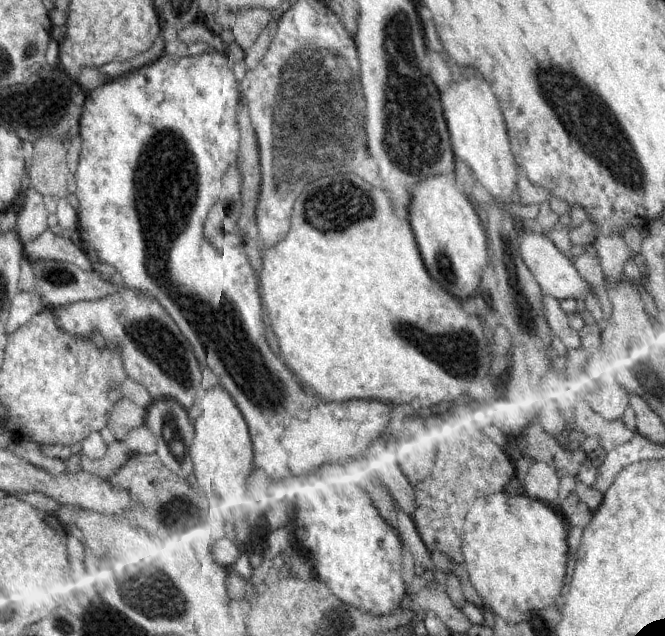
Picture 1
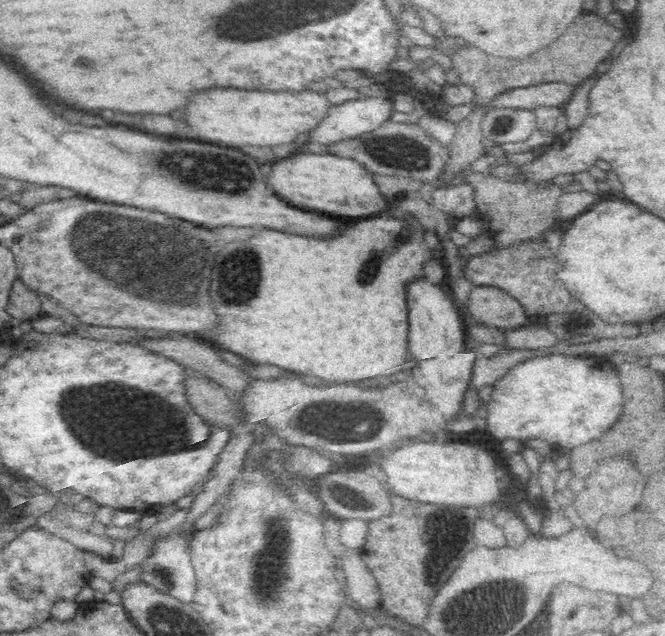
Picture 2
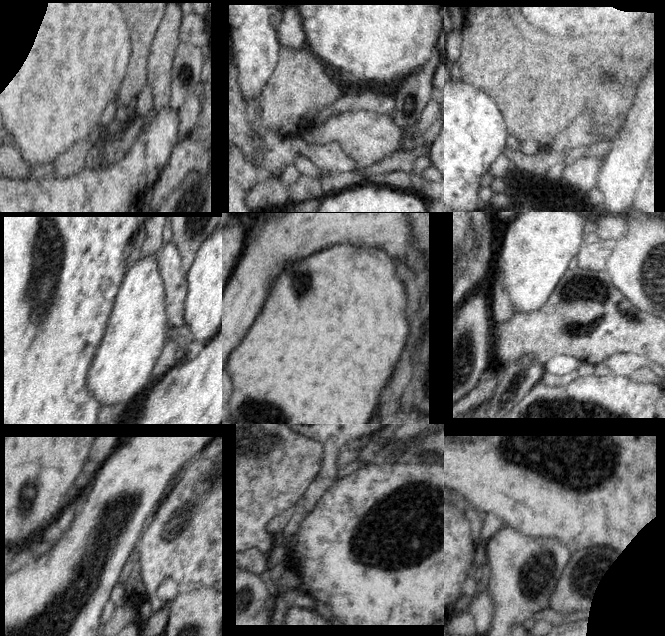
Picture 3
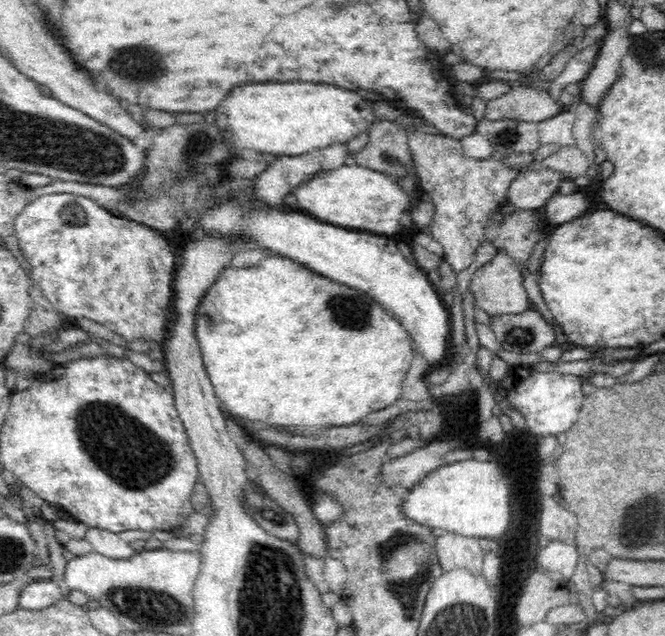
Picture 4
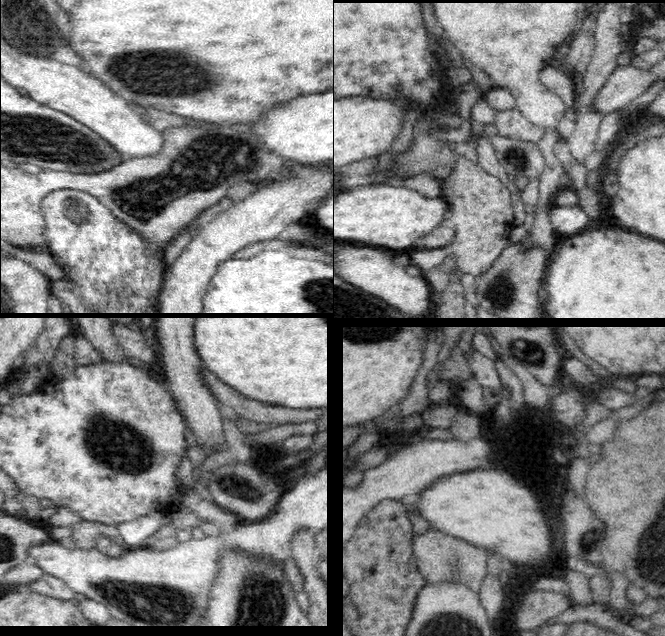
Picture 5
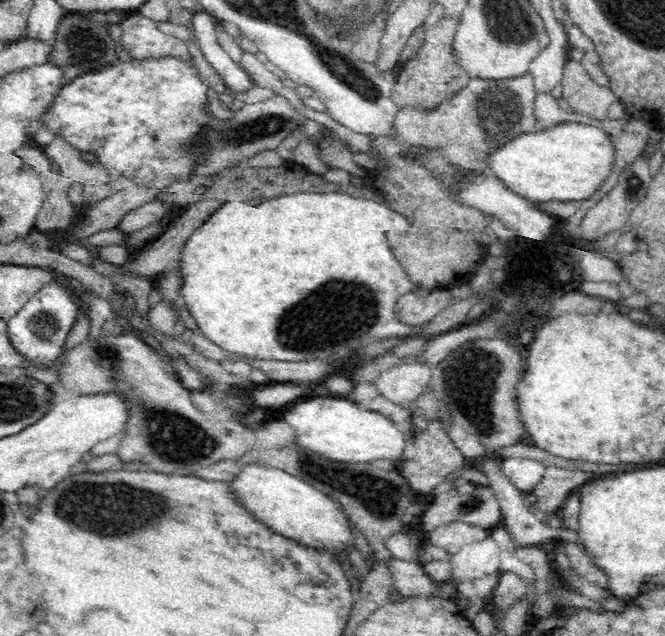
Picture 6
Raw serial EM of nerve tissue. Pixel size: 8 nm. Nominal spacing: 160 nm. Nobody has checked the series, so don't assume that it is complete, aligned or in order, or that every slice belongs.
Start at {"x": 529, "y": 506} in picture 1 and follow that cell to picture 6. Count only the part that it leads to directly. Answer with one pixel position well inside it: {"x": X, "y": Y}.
{"x": 605, "y": 389}

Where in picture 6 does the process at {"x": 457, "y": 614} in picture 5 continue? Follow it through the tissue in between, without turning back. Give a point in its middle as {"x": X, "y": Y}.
{"x": 498, "y": 36}

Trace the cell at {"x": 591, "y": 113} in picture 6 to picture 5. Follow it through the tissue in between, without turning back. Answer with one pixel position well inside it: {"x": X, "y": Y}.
{"x": 540, "y": 607}

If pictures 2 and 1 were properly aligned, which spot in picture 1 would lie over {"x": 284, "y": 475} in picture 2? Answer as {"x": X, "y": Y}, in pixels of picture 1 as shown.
{"x": 147, "y": 343}

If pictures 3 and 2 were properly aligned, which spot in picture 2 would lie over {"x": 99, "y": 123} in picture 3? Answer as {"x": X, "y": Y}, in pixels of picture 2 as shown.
{"x": 449, "y": 49}

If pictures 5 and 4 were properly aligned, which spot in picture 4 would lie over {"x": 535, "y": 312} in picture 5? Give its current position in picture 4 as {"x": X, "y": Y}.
{"x": 525, "y": 309}

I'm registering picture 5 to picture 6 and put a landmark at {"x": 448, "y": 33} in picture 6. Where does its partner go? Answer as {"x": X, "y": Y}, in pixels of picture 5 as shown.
{"x": 376, "y": 633}

